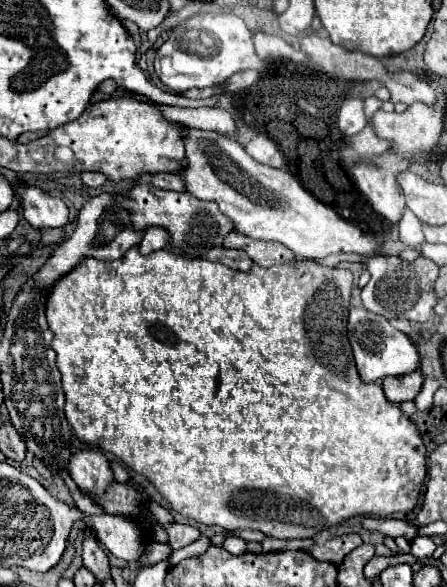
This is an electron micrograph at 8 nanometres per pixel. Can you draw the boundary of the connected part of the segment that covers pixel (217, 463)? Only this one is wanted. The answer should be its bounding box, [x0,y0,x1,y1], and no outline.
[46,246,426,538]

